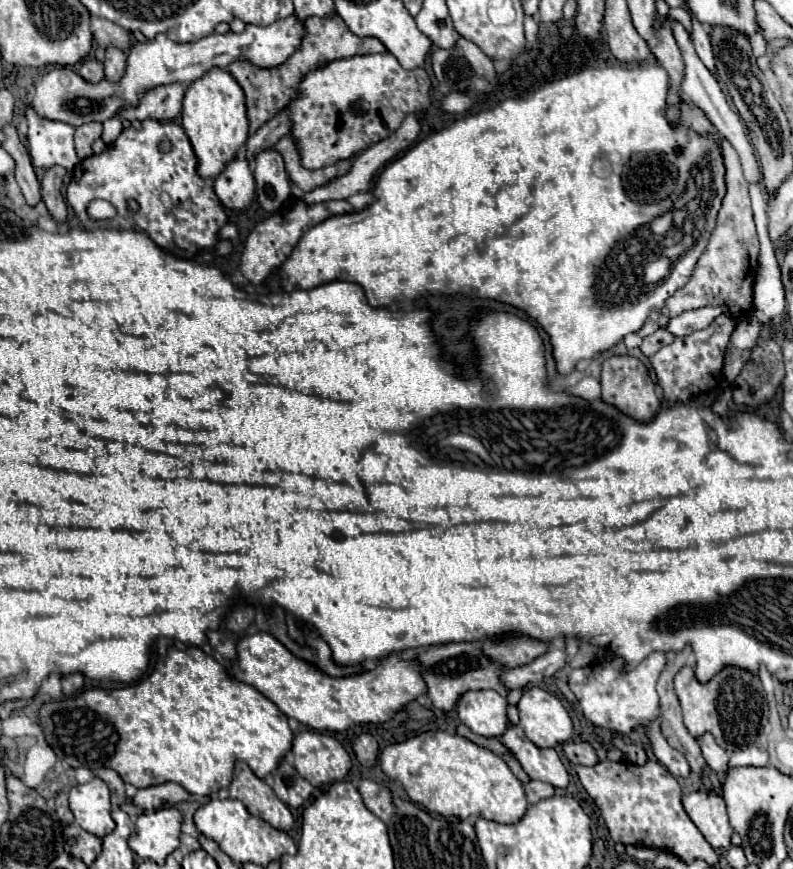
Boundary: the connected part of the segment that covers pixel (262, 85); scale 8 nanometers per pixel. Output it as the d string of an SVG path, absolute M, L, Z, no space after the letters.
M338 15L330 17L308 17L306 19L306 37L302 41L302 49L296 51L284 65L276 69L260 69L250 65L248 61L238 61L230 67L230 73L236 77L240 87L246 93L246 109L248 109L248 121L250 121L250 133L256 133L266 121L270 121L274 115L278 115L296 95L298 85L306 73L336 61L346 59L354 55L368 55L368 53L384 53L386 47L374 39L374 37L356 37L350 33L346 23Z

